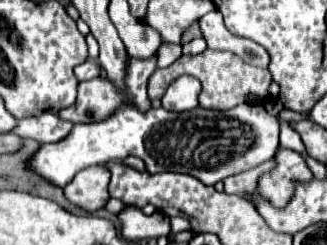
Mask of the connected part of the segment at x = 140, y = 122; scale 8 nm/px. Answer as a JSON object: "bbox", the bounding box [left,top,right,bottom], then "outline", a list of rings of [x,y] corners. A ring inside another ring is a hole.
{"bbox":[25,102,279,188],"outline":[[[131,102],[125,104],[113,118],[99,124],[75,124],[73,130],[59,142],[41,144],[39,150],[25,162],[25,168],[53,186],[63,188],[73,180],[73,176],[89,166],[105,164],[113,160],[123,160],[127,156],[139,156],[145,160],[147,170],[155,172],[185,172],[195,176],[207,186],[213,186],[219,180],[225,180],[229,174],[237,174],[237,170],[247,170],[249,166],[257,166],[269,160],[279,148],[279,120],[269,114],[261,104],[239,104],[231,110],[205,110],[195,108],[189,112],[169,112],[165,108],[151,108],[149,112],[139,112]]]}

